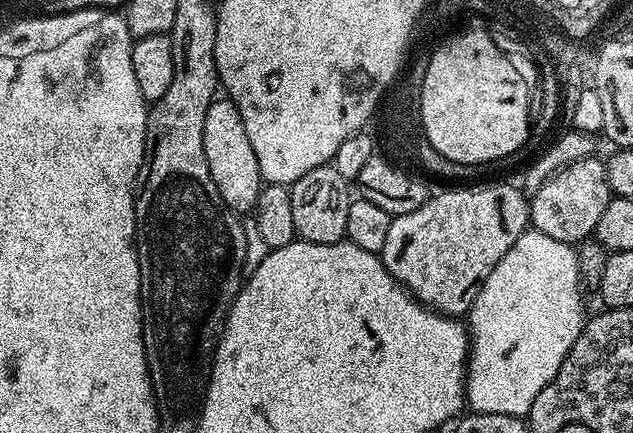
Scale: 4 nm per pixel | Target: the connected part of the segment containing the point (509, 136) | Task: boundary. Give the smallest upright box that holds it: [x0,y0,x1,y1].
[420,32,530,167]

